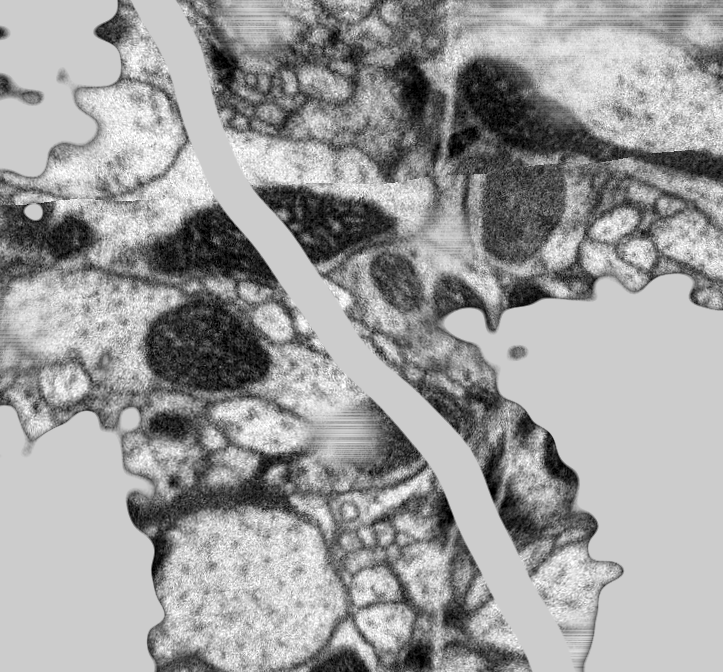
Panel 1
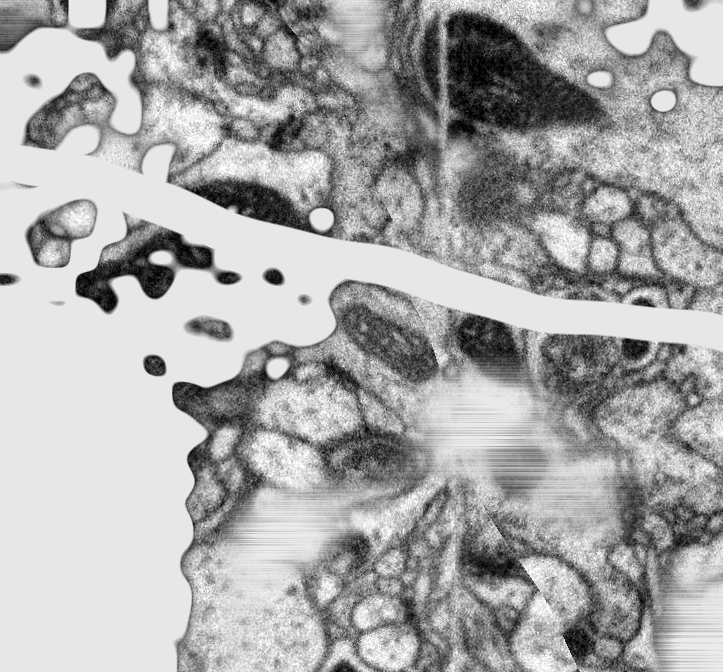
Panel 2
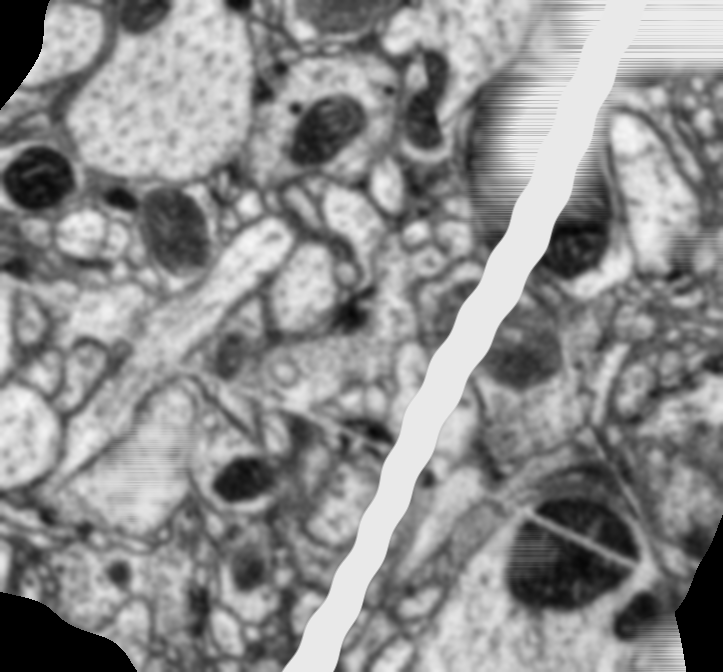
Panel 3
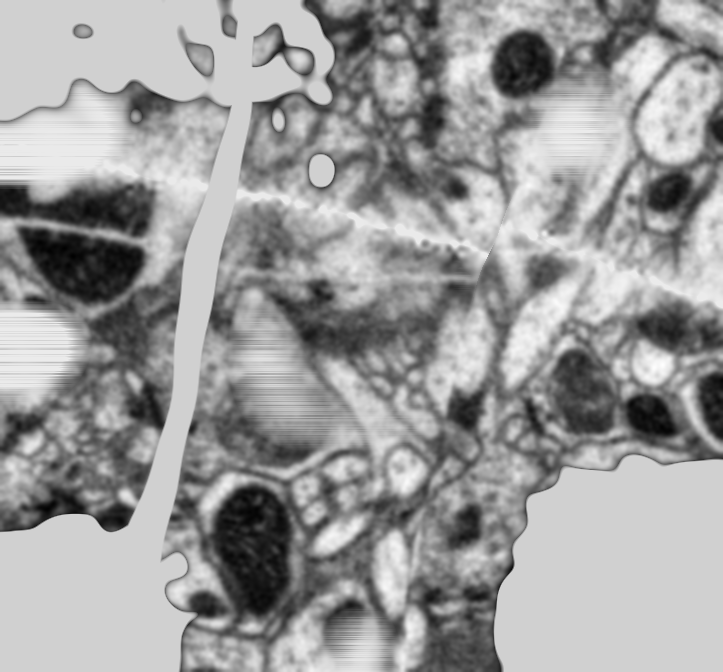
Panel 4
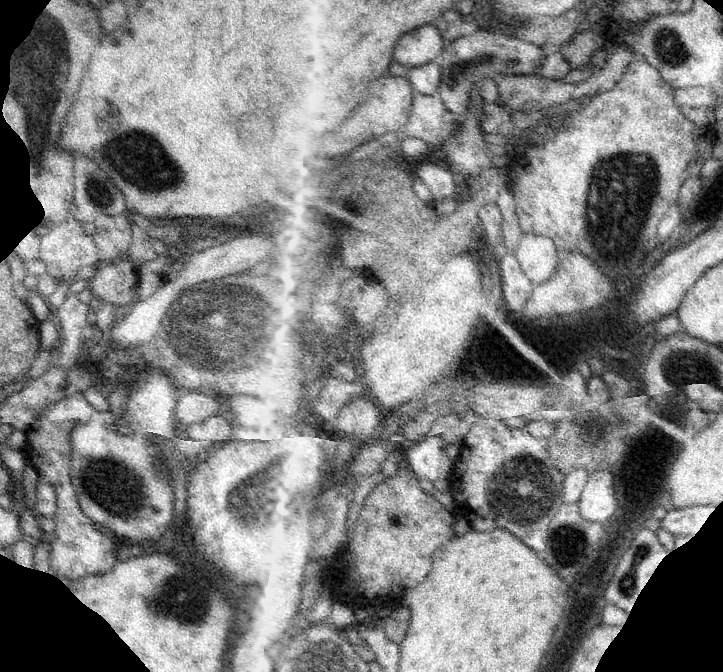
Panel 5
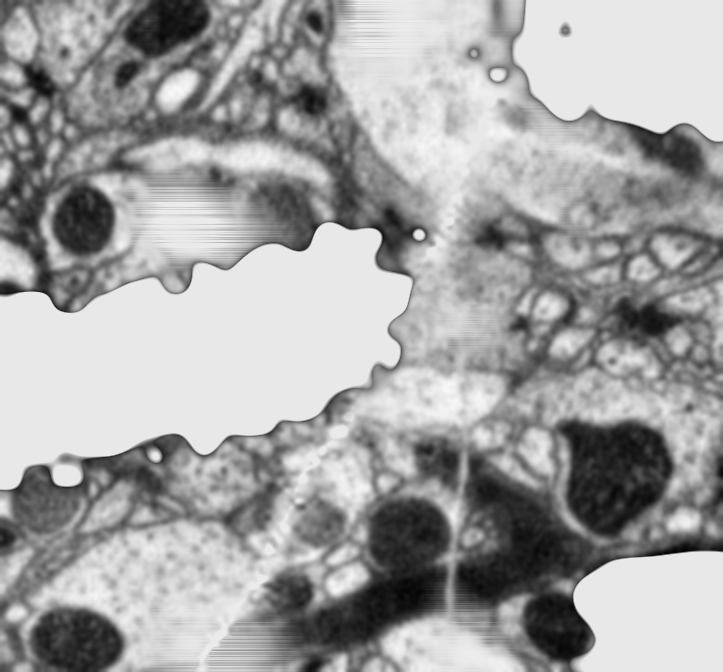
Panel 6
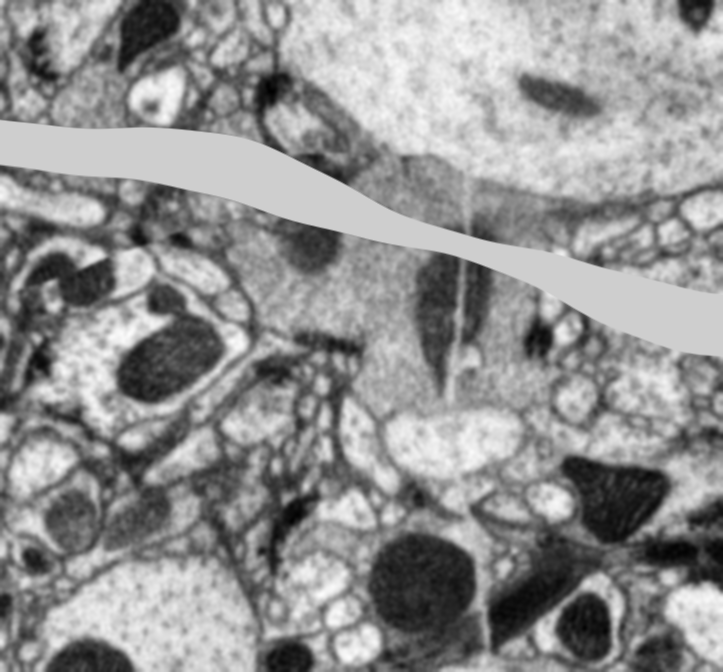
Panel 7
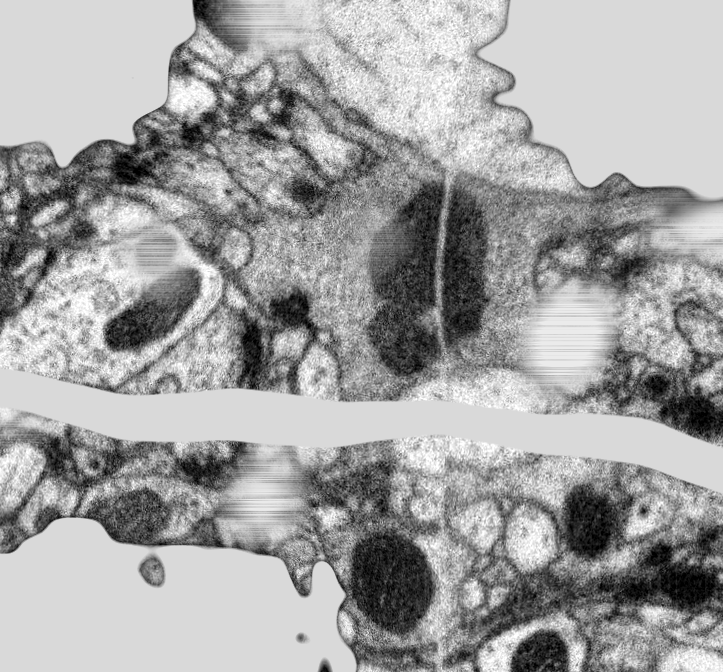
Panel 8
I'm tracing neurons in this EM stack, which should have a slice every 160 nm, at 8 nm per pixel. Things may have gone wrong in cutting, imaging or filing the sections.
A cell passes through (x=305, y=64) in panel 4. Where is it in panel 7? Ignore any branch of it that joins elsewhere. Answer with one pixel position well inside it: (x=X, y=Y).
(x=706, y=211)

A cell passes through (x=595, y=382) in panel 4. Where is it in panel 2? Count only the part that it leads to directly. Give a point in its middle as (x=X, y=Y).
(x=351, y=546)

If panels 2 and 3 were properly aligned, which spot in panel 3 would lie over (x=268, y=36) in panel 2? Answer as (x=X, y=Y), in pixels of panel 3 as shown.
(x=706, y=354)

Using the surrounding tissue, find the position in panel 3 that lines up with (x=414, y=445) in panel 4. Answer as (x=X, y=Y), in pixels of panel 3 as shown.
(x=348, y=254)

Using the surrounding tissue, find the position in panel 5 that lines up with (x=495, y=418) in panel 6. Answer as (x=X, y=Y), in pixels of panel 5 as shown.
(x=505, y=280)

